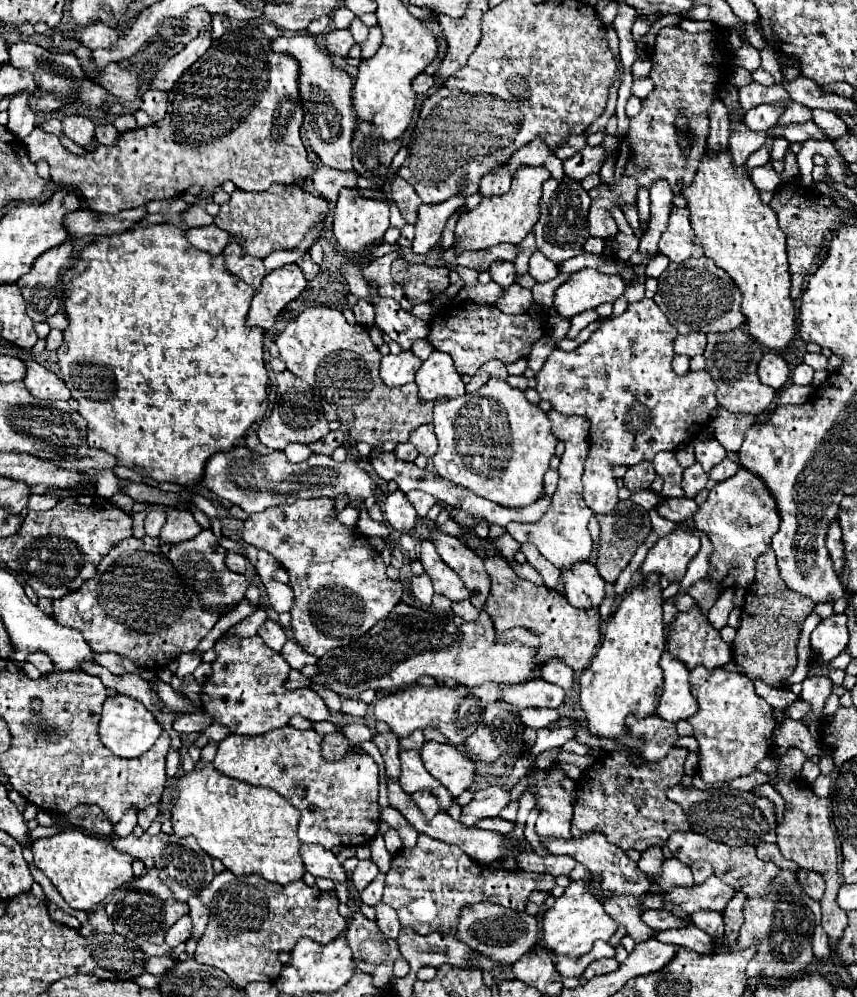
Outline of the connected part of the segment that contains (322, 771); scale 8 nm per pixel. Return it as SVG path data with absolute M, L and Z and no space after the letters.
M283 726L253 738L229 734L219 742L213 766L239 782L273 788L299 808L301 842L321 844L327 850L333 846L369 844L377 834L357 834L357 830L379 830L379 768L371 756L355 750L347 752L341 760L325 760L321 752L323 738L315 730L297 730L293 726Z

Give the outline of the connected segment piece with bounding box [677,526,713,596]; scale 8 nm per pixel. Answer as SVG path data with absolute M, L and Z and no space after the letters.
M691 526L691 530L693 530L693 534L697 534L697 536L701 538L701 550L699 550L697 556L689 562L687 574L685 574L685 578L681 580L681 584L679 584L677 596L687 594L689 588L691 588L695 582L707 578L707 574L709 574L709 558L711 558L711 554L713 554L713 542L709 540L709 536L705 536L705 532L697 530L695 526Z

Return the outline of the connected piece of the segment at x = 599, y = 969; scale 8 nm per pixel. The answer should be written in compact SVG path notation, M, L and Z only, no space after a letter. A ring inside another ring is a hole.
M601 958L601 960L595 960L591 962L591 966L585 970L585 980L591 980L593 976L599 976L599 974L609 974L613 970L619 968L619 962L615 958Z

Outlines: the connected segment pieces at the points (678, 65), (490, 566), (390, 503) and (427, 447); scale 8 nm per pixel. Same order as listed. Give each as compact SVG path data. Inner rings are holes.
M665 26L659 30L653 50L649 50L649 60L653 64L649 78L653 80L655 88L653 92L643 100L643 108L637 116L631 118L629 132L623 136L619 144L619 156L615 162L615 176L611 184L599 184L593 190L589 190L591 196L591 210L589 210L589 230L591 236L599 238L613 238L619 234L619 226L615 218L611 216L611 208L619 206L621 210L625 206L635 206L637 204L637 192L639 188L651 188L653 182L657 180L667 180L673 196L681 196L681 188L689 186L693 182L693 176L697 172L697 166L707 150L707 136L709 136L709 108L719 98L719 92L729 84L729 74L731 74L731 60L723 52L723 38L717 30L705 30L699 34L691 34L679 26ZM715 50L721 50L721 56L715 56ZM677 118L687 118L687 132L683 134L677 130L675 120ZM681 142L691 142L689 152L681 146Z
M487 554L485 568L491 578L491 594L487 598L487 612L499 634L515 626L531 630L541 640L541 646L535 654L537 662L541 664L553 658L563 660L573 670L585 670L591 664L595 648L601 640L599 610L577 610L575 606L567 602L567 598L561 592L521 580L499 554Z
M395 490L387 496L383 504L383 514L385 520L399 532L409 532L417 524L417 514L413 510L413 504L401 490Z
M425 424L425 426L419 426L417 430L413 430L409 442L417 448L419 454L423 454L427 458L431 458L437 452L437 438L435 438L431 424Z

